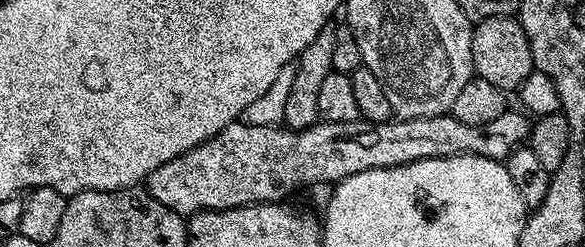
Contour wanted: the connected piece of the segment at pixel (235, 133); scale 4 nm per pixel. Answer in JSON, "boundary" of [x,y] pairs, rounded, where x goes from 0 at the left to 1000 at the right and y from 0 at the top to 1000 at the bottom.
{"boundary":[[[870,441],[831,506],[795,506],[795,490],[781,490],[781,474],[769,457],[704,482],[675,474],[660,498],[634,498],[619,474],[602,498],[547,490],[511,526],[492,522],[484,506],[434,514],[403,490],[378,522],[378,538],[371,538],[362,563],[352,563],[342,595],[323,603],[309,636],[296,636],[296,652],[275,668],[275,684],[262,684],[262,700],[255,700],[248,733],[248,769],[268,814],[275,814],[275,830],[296,846],[304,870],[325,879],[342,854],[383,854],[400,838],[424,838],[434,822],[475,822],[523,741],[571,749],[595,725],[603,700],[684,676],[706,652],[783,628],[814,628],[865,652],[885,595],[903,575],[908,538],[909,486],[892,445],[887,449]]]}

